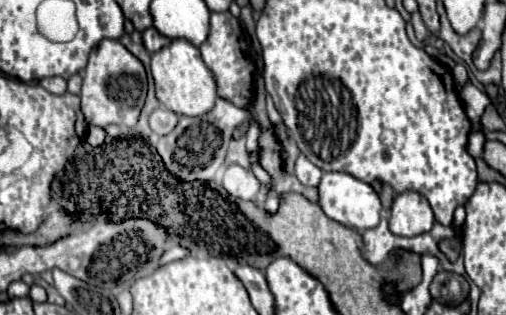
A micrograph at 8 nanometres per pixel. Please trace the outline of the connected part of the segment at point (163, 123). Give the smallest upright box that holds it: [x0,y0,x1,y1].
[149,107,179,135]

